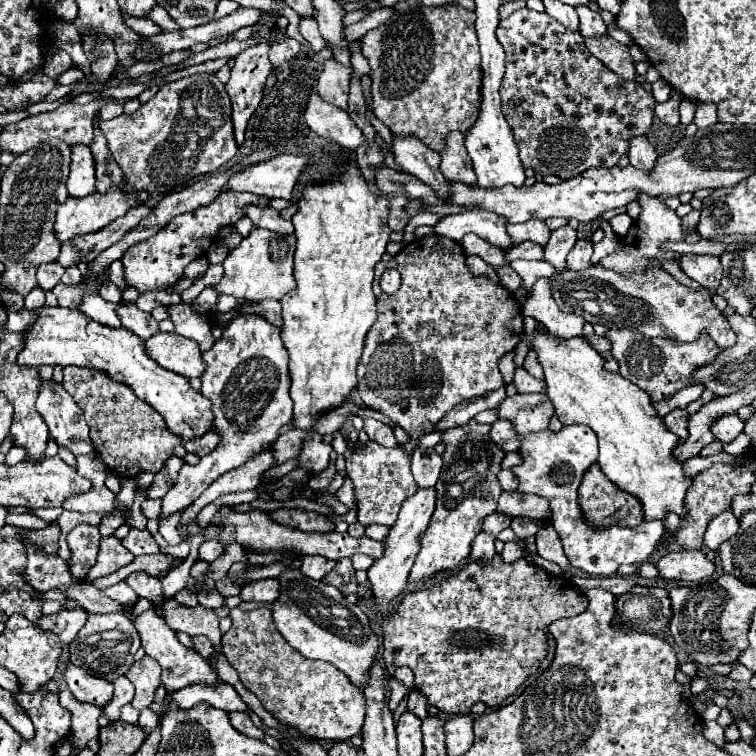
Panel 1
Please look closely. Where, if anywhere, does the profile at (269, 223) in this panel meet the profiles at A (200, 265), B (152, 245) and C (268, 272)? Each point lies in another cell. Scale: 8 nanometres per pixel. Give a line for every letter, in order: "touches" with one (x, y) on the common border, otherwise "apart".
A: apart
B: touches (256, 206)
C: touches (273, 230)

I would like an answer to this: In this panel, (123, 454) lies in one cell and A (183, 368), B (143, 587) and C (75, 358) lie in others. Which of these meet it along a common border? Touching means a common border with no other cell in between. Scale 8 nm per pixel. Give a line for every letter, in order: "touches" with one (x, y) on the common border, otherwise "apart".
A: apart
B: apart
C: touches (134, 394)

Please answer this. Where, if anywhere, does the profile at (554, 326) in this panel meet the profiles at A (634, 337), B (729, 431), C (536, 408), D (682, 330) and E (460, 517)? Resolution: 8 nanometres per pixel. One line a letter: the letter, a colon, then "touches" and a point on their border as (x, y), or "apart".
A: apart
B: apart
C: apart
D: touches (558, 305)
E: apart

